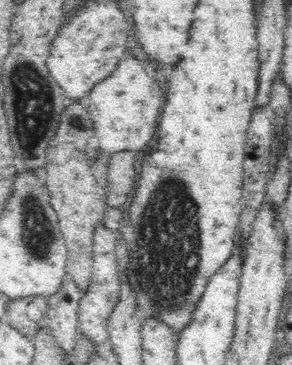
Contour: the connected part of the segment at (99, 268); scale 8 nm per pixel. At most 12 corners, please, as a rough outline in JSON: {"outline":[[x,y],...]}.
{"outline":[[101,223],[92,275],[78,308],[82,339],[96,346],[120,295],[116,235]]}

